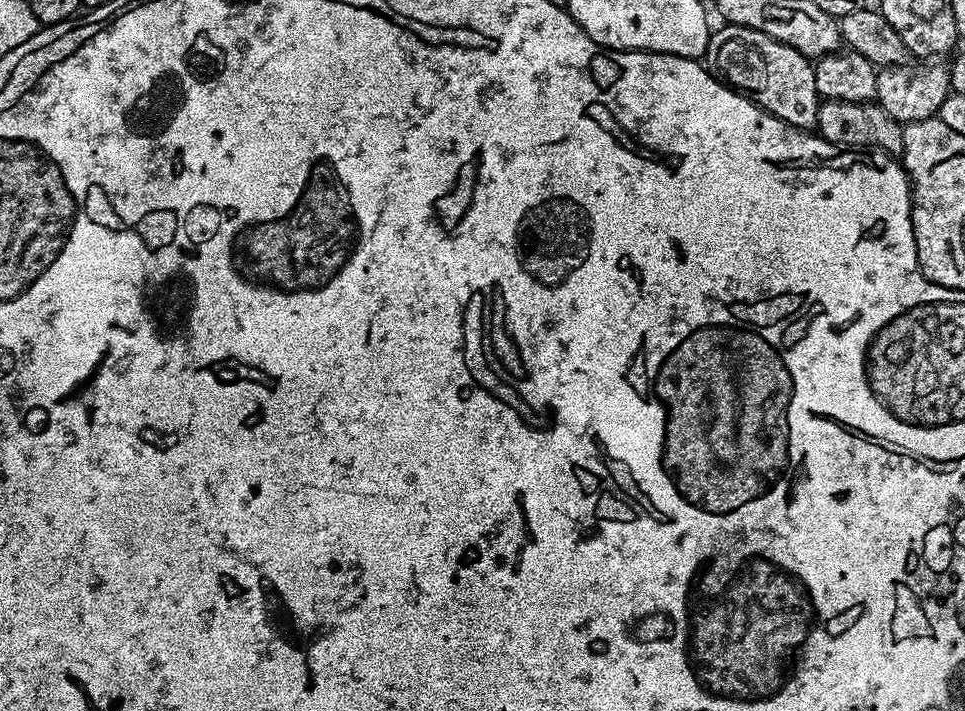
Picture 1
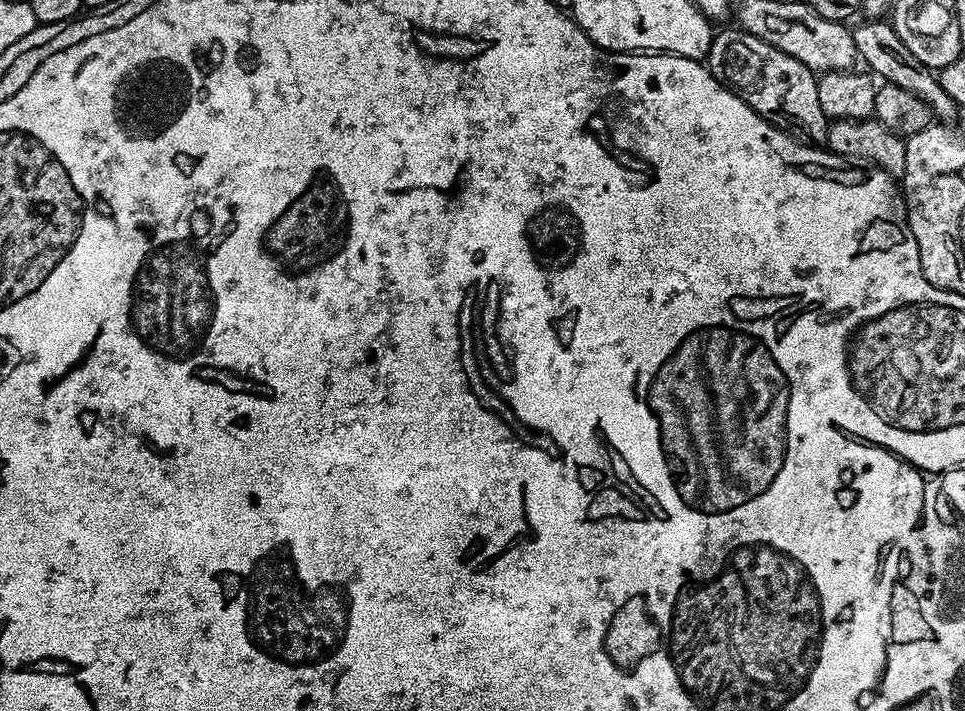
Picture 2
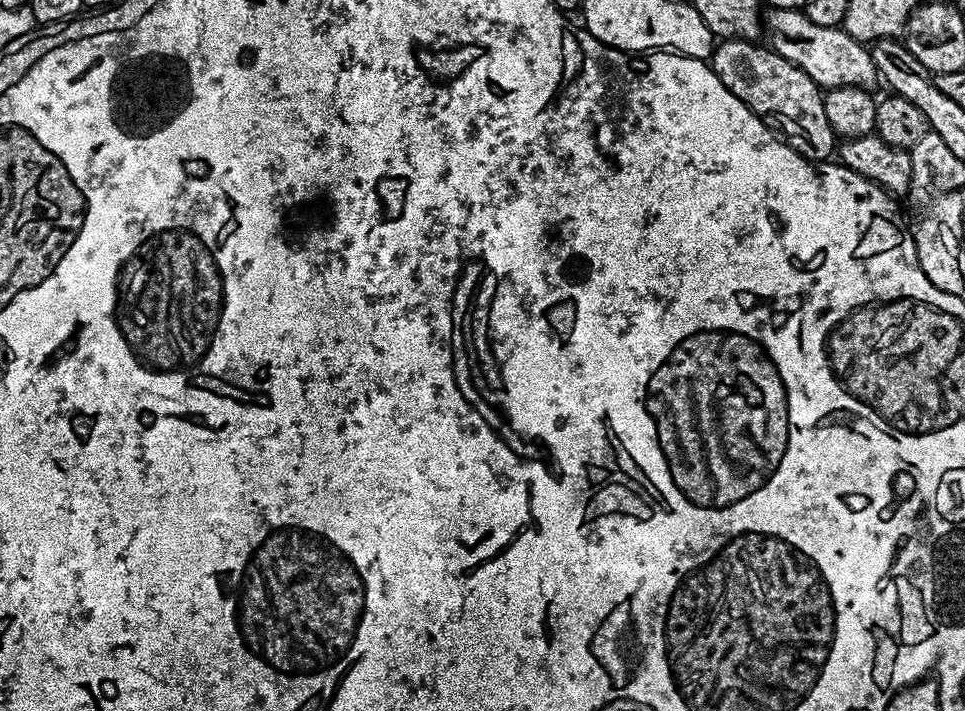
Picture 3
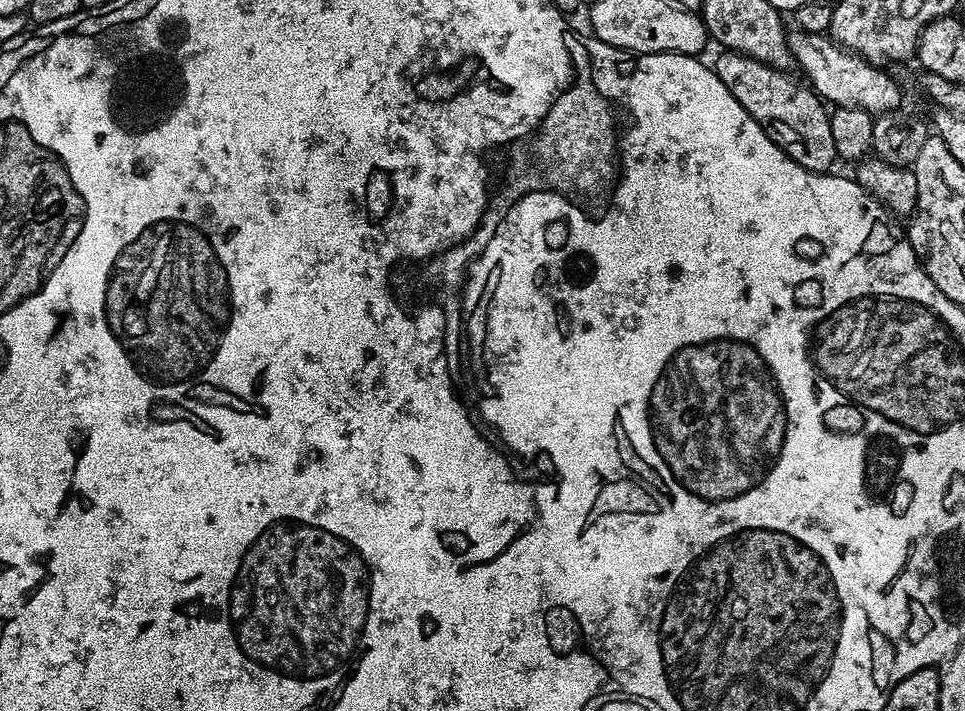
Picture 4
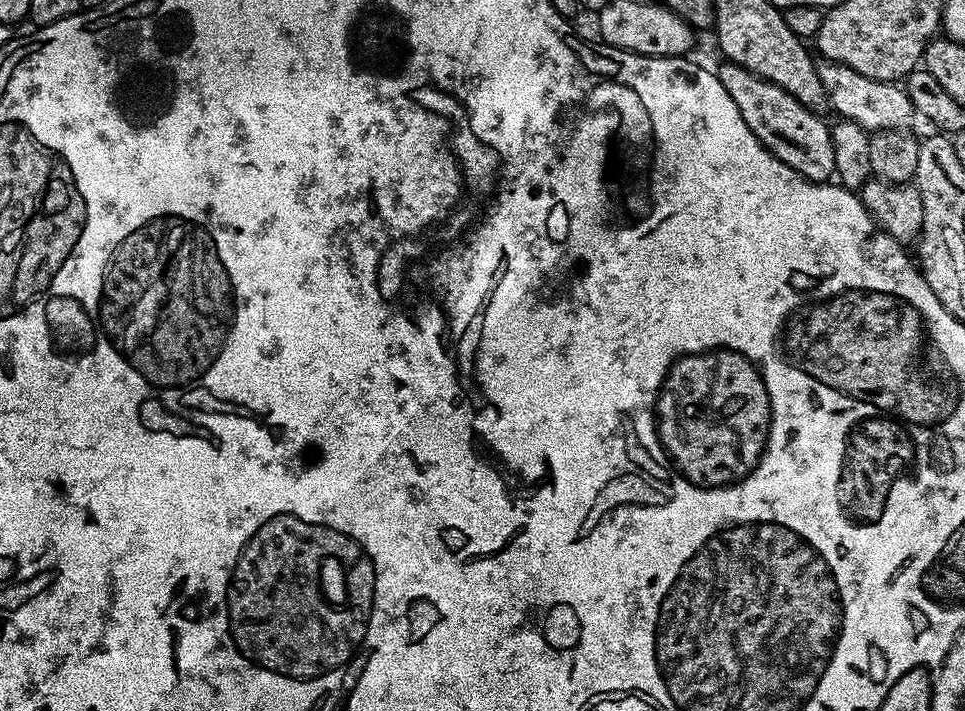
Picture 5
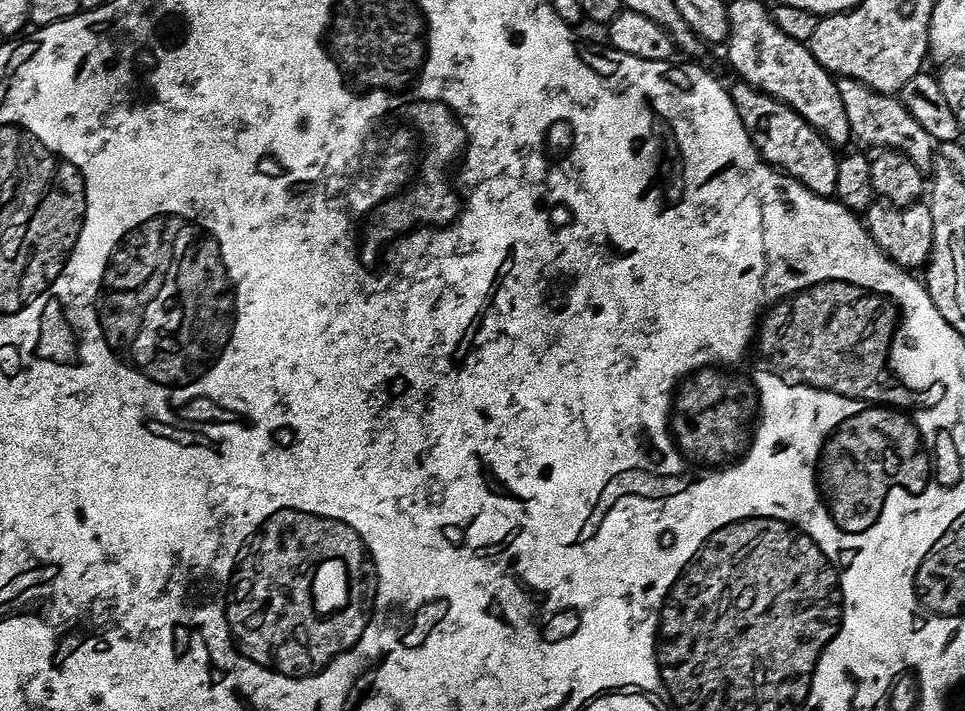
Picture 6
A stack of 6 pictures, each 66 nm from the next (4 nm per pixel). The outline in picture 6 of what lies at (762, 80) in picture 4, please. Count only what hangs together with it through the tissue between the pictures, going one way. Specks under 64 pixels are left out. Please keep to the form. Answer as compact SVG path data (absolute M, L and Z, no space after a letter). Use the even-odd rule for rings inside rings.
M743 82L731 85L734 110L738 110L738 118L742 118L742 126L746 126L746 134L750 134L750 142L758 150L758 154L766 163L779 168L790 178L802 182L812 192L820 196L836 195L838 182L838 152L829 144L821 132L814 130L806 118L790 106L778 102L770 94L758 91L754 86Z

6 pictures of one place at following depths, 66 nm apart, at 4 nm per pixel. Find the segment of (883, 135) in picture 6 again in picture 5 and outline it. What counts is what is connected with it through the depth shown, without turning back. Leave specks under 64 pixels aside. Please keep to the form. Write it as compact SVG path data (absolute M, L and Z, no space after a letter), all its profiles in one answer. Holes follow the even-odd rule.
M820 62L817 63L816 69L818 70L818 74L822 78L822 84L824 86L824 90L826 93L826 100L827 103L830 105L832 104L832 108L845 120L853 120L854 122L858 122L858 126L862 126L865 130L868 131L869 134L874 132L879 132L882 128L903 128L909 122L908 119L913 119L914 116L914 109L912 103L910 102L910 98L908 97L907 91L899 83L890 81L890 80L875 80L874 78L866 78L866 74L858 74L858 70L852 70L850 66L846 66L845 64L833 64L831 62Z

